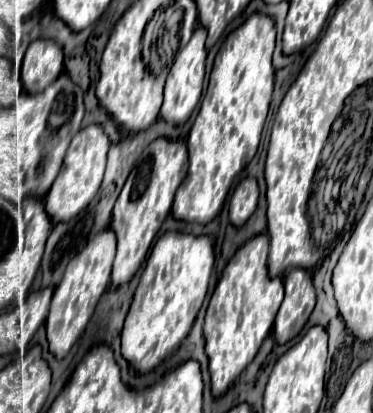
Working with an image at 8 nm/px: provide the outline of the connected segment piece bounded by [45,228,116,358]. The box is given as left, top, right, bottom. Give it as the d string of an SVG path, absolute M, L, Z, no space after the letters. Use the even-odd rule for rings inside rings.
M104 228L104 232L98 232L88 244L80 250L80 256L68 264L64 272L64 280L54 290L52 302L50 302L50 314L45 321L48 330L48 342L50 342L50 352L56 354L56 358L62 358L72 344L80 338L84 332L96 302L100 300L102 292L110 286L110 272L112 272L112 262L116 254L116 234L112 228Z

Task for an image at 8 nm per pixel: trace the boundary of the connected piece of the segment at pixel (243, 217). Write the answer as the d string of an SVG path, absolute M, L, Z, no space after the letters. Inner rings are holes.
M242 178L230 198L230 222L234 226L242 226L258 204L258 184L254 178Z

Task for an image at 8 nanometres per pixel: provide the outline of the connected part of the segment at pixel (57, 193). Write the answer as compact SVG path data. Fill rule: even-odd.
M90 124L72 138L72 144L68 146L68 152L64 156L64 168L60 170L60 176L56 176L52 188L48 190L48 196L44 198L46 212L54 222L66 222L74 218L96 196L104 176L108 148L110 148L110 140L100 124Z

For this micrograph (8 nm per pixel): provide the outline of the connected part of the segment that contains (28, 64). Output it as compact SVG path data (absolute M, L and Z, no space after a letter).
M34 40L22 60L22 84L30 94L42 92L62 72L62 46L56 40Z

